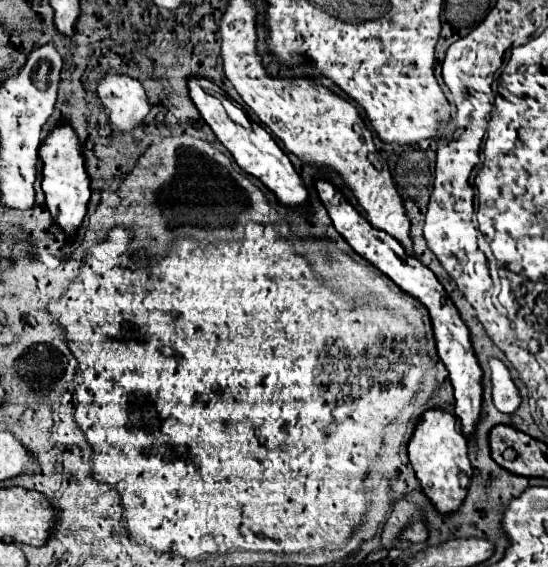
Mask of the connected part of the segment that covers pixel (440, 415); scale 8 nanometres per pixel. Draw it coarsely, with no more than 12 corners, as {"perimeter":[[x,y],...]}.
{"perimeter":[[426,410],[408,442],[410,464],[442,514],[466,496],[466,436],[456,416]]}

